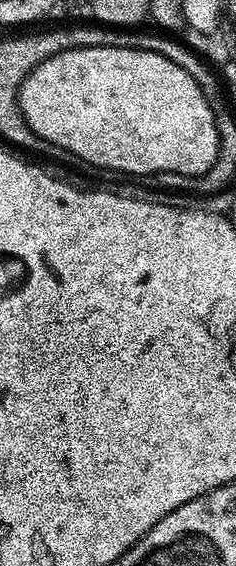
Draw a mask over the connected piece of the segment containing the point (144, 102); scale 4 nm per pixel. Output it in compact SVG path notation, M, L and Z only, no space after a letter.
M71 47L56 55L50 55L44 63L37 65L25 77L25 81L19 90L19 108L23 119L29 125L29 129L39 139L43 139L52 148L60 147L71 155L76 155L83 163L91 167L100 167L103 171L120 171L123 175L164 175L165 173L177 173L178 175L194 175L196 177L205 174L215 166L219 156L219 134L215 124L215 114L197 81L181 69L181 65L173 65L169 57L161 57L161 53L153 53L136 47Z

